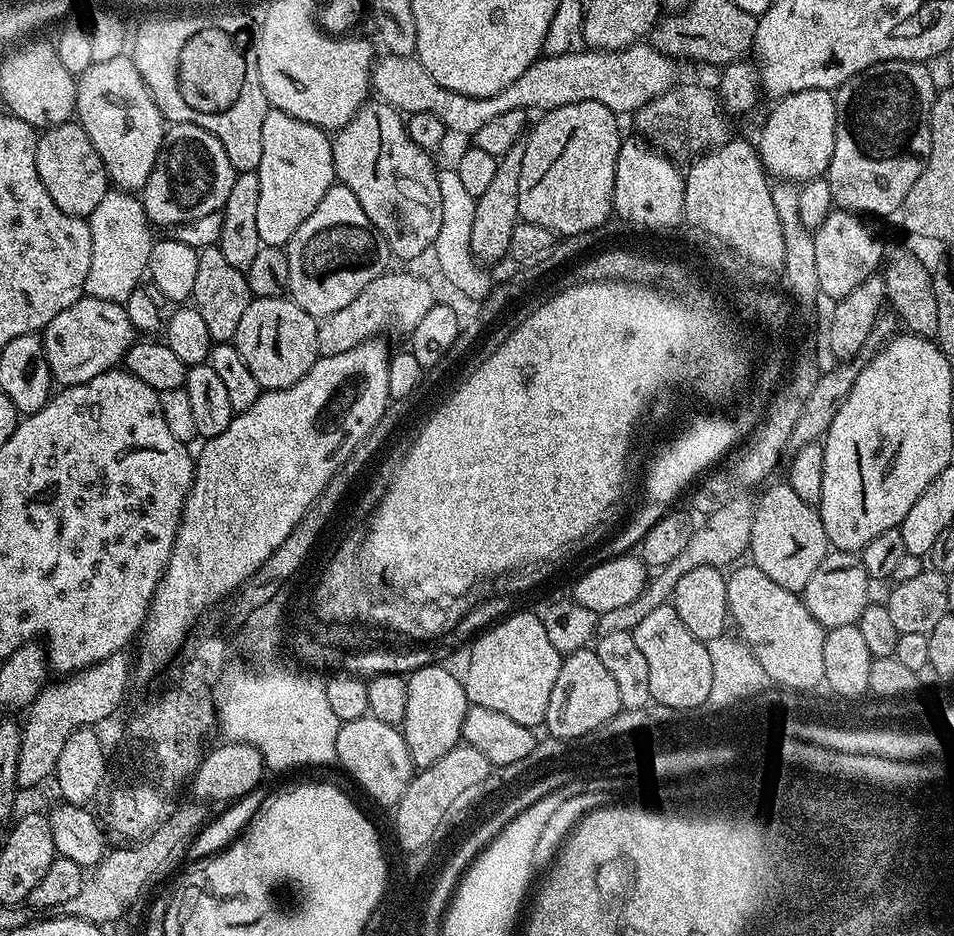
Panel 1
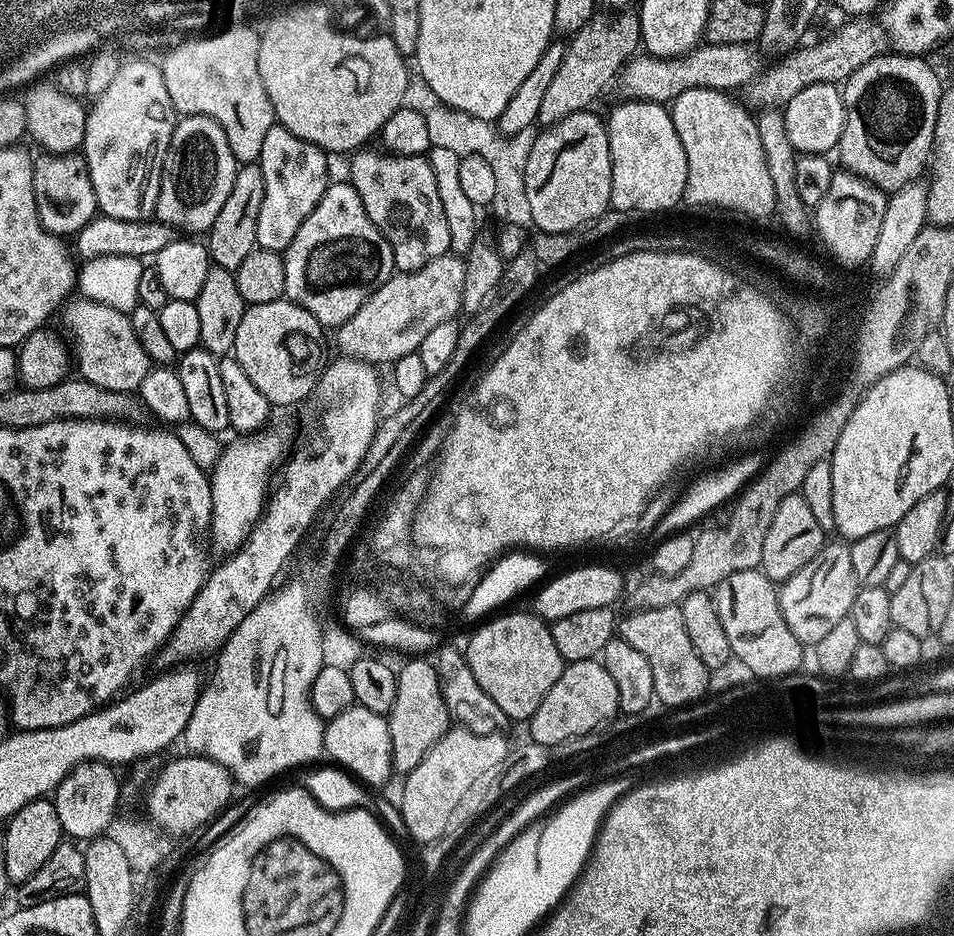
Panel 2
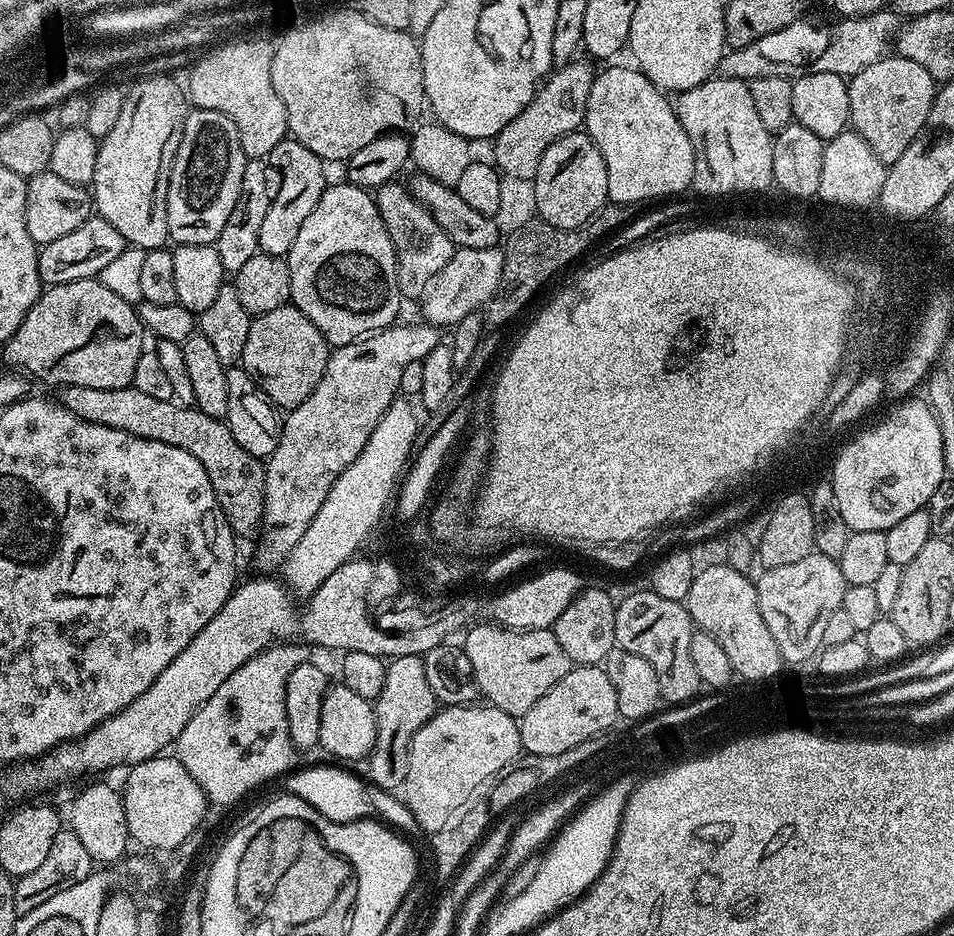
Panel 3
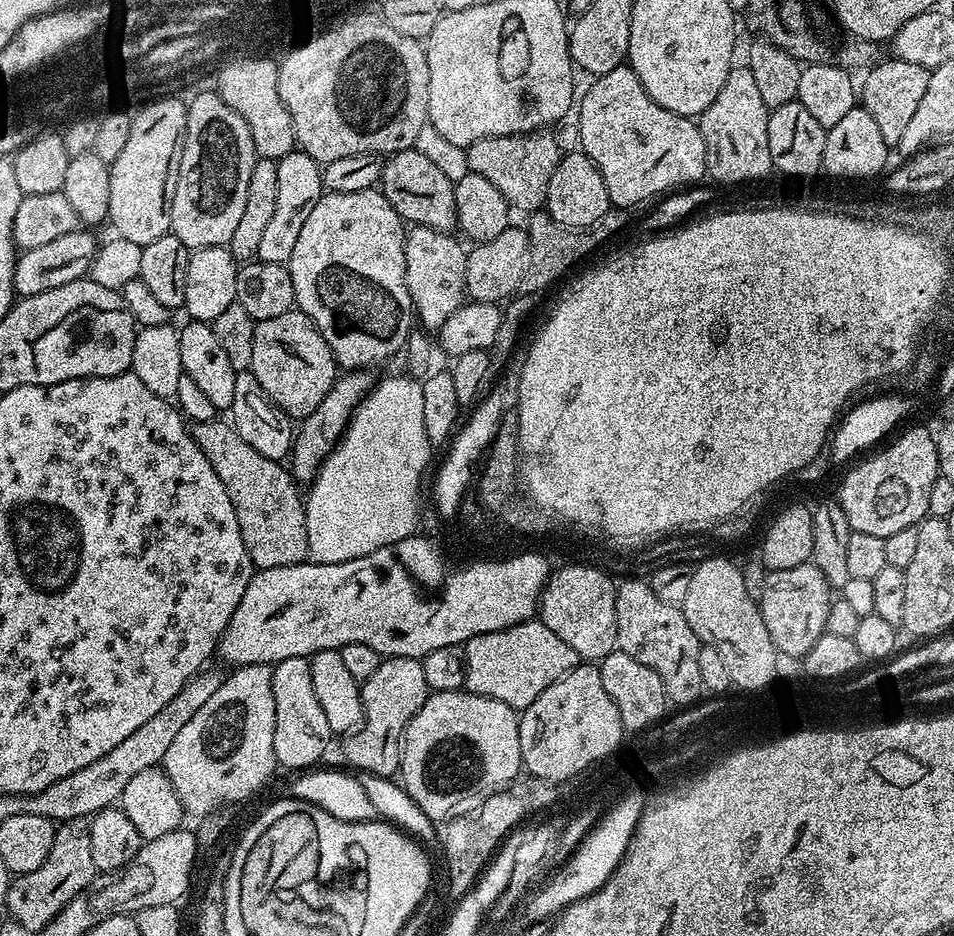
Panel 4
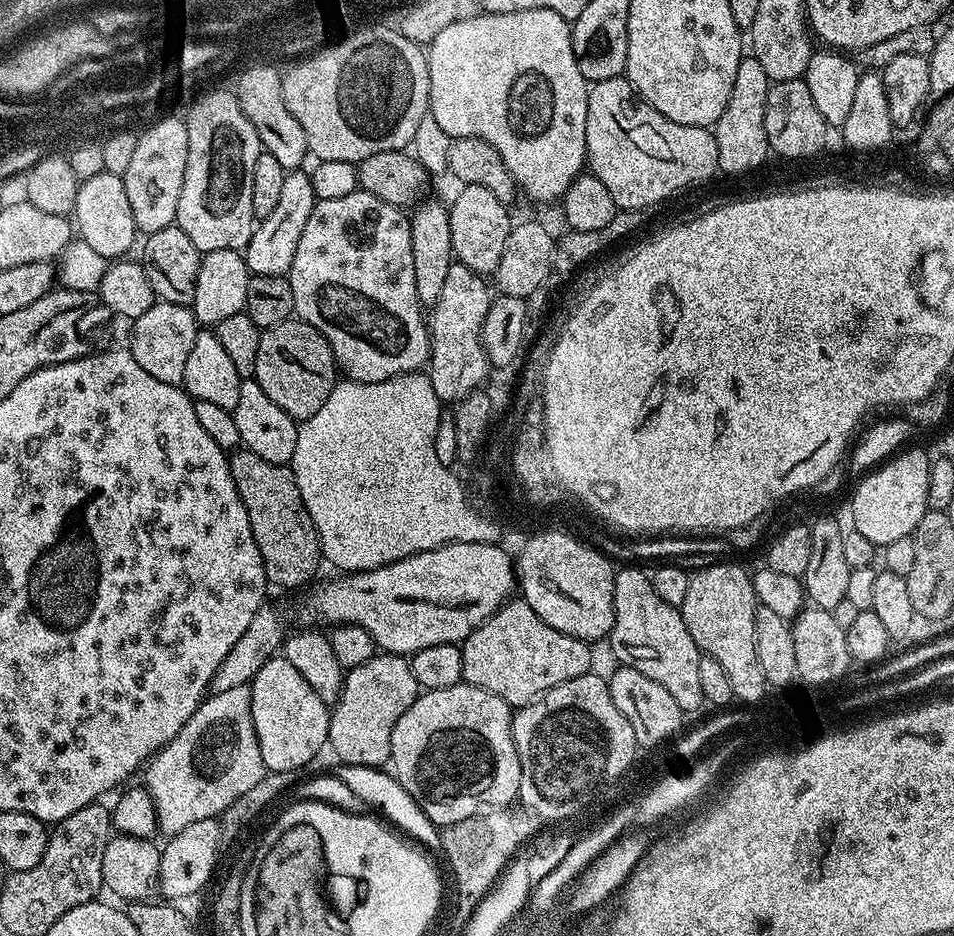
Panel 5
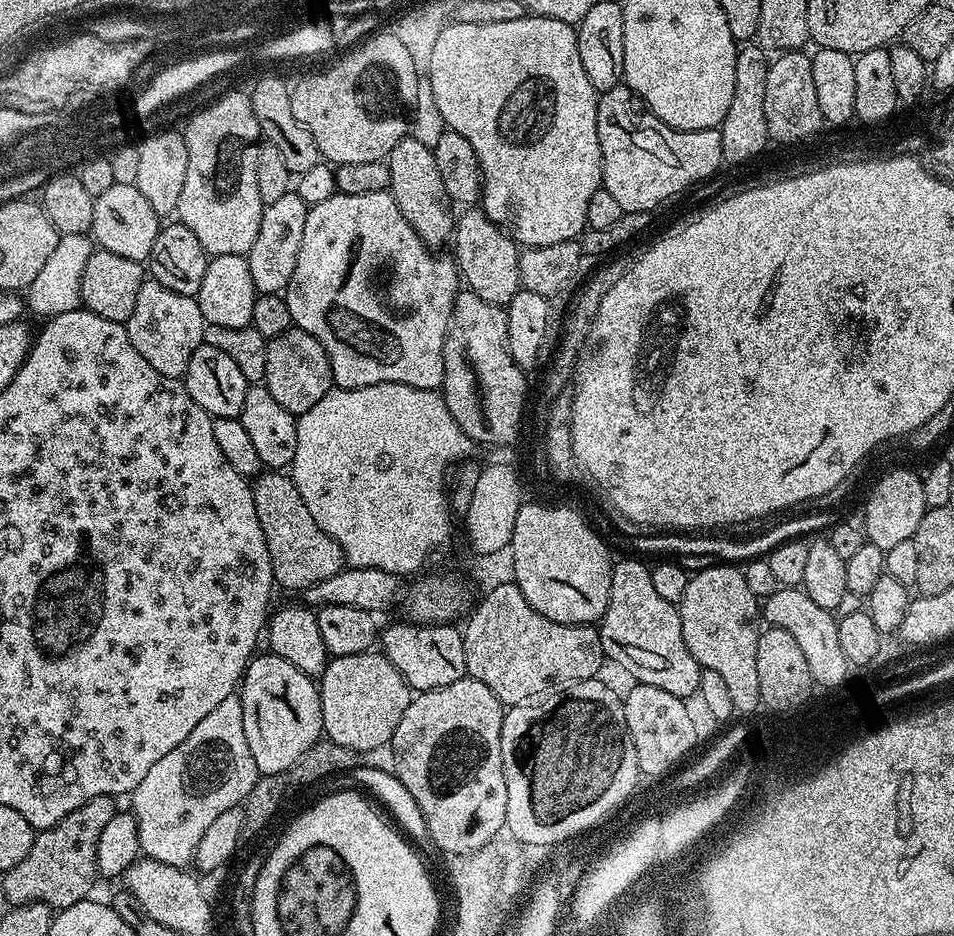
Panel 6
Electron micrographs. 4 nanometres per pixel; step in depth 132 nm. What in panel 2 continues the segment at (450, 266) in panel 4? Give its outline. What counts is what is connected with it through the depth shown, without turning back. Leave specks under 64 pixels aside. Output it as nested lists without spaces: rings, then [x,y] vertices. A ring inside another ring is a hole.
[[[383,150],[368,151],[357,151],[351,157],[353,160],[348,168],[347,179],[354,186],[354,190],[358,190],[358,198],[362,198],[362,206],[366,206],[366,214],[370,214],[370,222],[374,222],[382,238],[386,238],[396,263],[395,271],[422,270],[426,262],[434,262],[434,258],[449,255],[450,225],[446,223],[442,201],[438,199],[438,182],[434,182],[434,170],[428,159],[424,156],[394,156]]]

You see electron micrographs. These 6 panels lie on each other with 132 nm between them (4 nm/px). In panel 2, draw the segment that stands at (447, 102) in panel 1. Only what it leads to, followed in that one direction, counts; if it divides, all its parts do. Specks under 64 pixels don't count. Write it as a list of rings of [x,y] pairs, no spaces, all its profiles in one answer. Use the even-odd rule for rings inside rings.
[[[701,43],[691,48],[684,56],[637,55],[624,65],[619,77],[620,96],[630,100],[655,100],[671,102],[678,94],[695,88],[713,88],[731,93],[749,84],[762,71],[762,56],[752,44]]]

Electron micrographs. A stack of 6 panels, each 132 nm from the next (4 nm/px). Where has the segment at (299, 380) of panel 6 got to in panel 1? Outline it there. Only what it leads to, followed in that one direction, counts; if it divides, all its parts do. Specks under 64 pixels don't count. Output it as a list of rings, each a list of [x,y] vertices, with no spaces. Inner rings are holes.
[[[255,297],[246,306],[242,318],[238,321],[235,346],[242,354],[242,362],[250,366],[250,374],[258,378],[261,389],[289,388],[308,373],[310,366],[320,356],[318,350],[317,317],[306,314],[290,298]]]

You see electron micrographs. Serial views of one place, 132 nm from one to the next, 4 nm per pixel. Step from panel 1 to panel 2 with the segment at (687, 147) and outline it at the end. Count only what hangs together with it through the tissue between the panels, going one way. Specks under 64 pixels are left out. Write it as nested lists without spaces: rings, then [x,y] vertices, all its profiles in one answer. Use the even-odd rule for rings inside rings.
[[[852,18],[847,22],[849,24],[842,25],[829,40],[822,40],[818,44],[805,43],[788,55],[779,57],[769,72],[768,69],[761,71],[760,75],[743,86],[743,103],[752,110],[783,109],[790,102],[790,98],[798,94],[798,90],[815,84],[843,85],[850,78],[850,74],[854,74],[854,70],[866,66],[866,62],[889,51],[888,35],[875,19]]]

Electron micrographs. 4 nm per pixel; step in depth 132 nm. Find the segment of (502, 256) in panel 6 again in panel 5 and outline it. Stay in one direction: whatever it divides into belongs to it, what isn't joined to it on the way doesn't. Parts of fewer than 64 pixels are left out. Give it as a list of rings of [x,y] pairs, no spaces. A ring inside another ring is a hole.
[[[465,184],[459,189],[453,200],[450,200],[450,242],[452,255],[470,270],[481,274],[495,273],[498,262],[502,258],[502,250],[510,238],[514,220],[508,217],[509,205],[502,203],[486,186]]]

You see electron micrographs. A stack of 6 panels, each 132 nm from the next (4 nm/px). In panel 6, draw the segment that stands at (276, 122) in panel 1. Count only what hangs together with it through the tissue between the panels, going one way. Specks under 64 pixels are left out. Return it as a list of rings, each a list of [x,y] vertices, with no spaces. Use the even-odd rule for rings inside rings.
[[[290,190],[278,198],[278,202],[267,205],[262,214],[262,226],[258,226],[258,238],[250,246],[246,257],[250,266],[250,278],[260,294],[280,294],[287,289],[296,265],[298,246],[302,246],[302,230],[306,230],[306,218],[310,205],[298,198],[295,190]]]

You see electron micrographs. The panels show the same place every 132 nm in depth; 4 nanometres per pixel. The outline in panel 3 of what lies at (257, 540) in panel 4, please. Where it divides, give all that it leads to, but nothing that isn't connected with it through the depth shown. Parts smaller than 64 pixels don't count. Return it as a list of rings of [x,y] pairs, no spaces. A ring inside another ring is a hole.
[[[67,386],[58,396],[59,403],[70,409],[79,418],[98,426],[110,426],[114,430],[122,430],[126,434],[134,434],[138,438],[146,438],[154,442],[166,442],[166,446],[174,446],[176,451],[194,454],[198,462],[202,462],[202,470],[206,470],[206,478],[210,478],[210,486],[214,486],[214,494],[218,498],[218,506],[222,514],[226,514],[226,522],[232,527],[237,537],[248,536],[261,527],[264,519],[264,464],[261,457],[251,456],[238,442],[234,442],[234,434],[230,434],[227,423],[218,418],[210,418],[210,414],[202,414],[195,406],[178,404],[175,400],[150,398],[142,394],[142,390],[134,387],[118,390],[97,390],[95,386]]]

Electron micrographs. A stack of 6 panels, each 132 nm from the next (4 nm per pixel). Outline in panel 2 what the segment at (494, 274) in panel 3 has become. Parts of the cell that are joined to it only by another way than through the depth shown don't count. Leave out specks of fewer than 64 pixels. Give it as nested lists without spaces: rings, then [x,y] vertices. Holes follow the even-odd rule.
[[[449,254],[426,262],[422,270],[396,272],[380,288],[375,288],[362,302],[358,314],[335,329],[336,344],[345,357],[365,360],[373,366],[391,365],[392,361],[419,349],[422,338],[434,326],[453,319],[461,311],[462,282],[466,270],[459,255]]]

